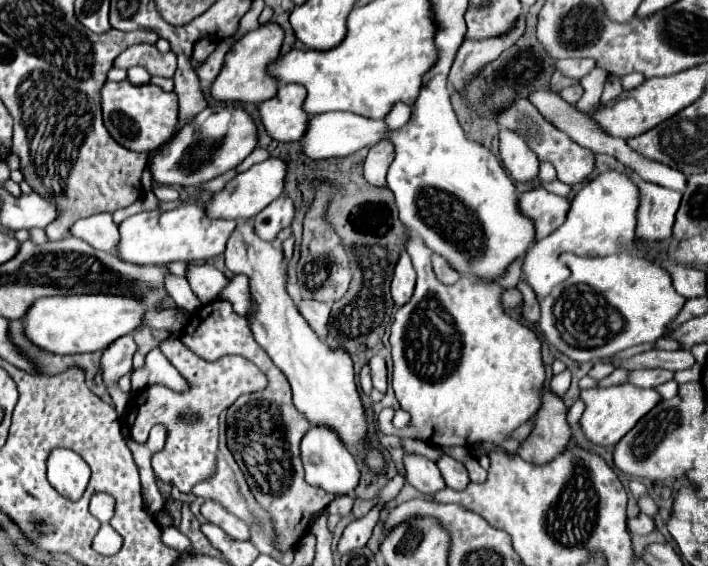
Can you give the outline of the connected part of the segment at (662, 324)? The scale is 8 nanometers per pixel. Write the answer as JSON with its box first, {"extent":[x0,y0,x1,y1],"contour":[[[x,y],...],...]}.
{"extent":[538,254,684,362],"contour":[[[574,254],[564,256],[564,264],[570,268],[570,276],[552,288],[548,298],[538,300],[540,304],[540,330],[544,340],[564,356],[576,362],[598,362],[610,358],[630,346],[656,342],[664,336],[666,326],[682,310],[684,298],[674,290],[670,274],[656,262],[648,262],[630,254],[612,254],[602,258],[580,258]]]}

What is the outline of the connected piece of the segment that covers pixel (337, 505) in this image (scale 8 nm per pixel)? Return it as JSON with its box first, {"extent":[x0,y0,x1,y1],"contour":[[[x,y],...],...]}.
{"extent":[328,494,354,516],"contour":[[[342,494],[342,496],[336,496],[330,504],[328,504],[328,512],[338,512],[340,516],[346,516],[352,512],[352,504],[354,504],[354,498],[350,494]]]}

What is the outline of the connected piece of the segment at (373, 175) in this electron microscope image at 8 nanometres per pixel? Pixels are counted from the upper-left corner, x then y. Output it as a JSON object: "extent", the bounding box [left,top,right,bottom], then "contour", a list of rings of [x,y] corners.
{"extent":[364,140,392,188],"contour":[[[382,140],[376,146],[372,146],[366,156],[364,178],[376,188],[386,188],[386,172],[390,164],[392,164],[392,144],[388,140]]]}

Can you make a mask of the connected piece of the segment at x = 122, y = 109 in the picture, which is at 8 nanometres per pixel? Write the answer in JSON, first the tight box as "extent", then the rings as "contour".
{"extent":[102,82,178,152],"contour":[[[106,82],[102,86],[102,112],[104,126],[110,136],[124,148],[134,152],[152,152],[166,144],[178,122],[178,96],[174,92],[164,92],[154,84],[134,86],[124,82]]]}

